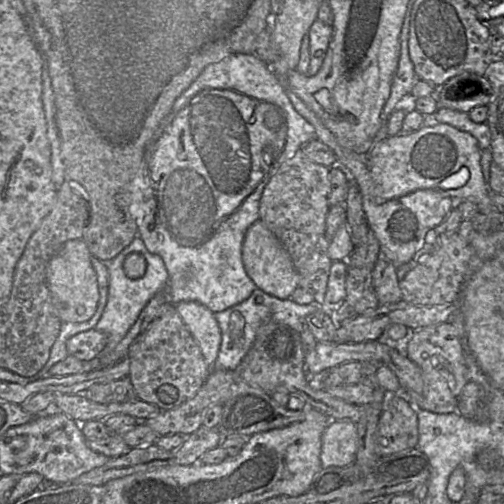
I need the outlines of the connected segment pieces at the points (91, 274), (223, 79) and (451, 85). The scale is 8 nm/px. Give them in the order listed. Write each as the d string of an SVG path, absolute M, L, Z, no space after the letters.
M84 239L70 240L62 246L48 264L47 280L53 304L63 323L85 322L95 315L100 300L98 278Z
M237 53L209 64L178 97L170 114L164 120L156 136L152 139L147 151L147 165L150 171L150 178L156 183L155 222L153 224L142 224L141 222L144 221L144 218L141 218L140 225L138 225L138 235L143 239L146 247L151 252L159 255L164 261L169 275L167 287L169 302L177 305L181 301L197 301L205 305L212 312L218 313L250 297L256 289L256 284L246 272L242 258L242 247L247 230L260 219L260 200L262 193L273 176L268 175L268 172L281 156L284 146L285 148L293 147L294 156L299 149L302 149L314 138L314 126L295 109L285 92L285 88L276 75L263 61L254 55Z
M464 72L437 87L435 97L439 107L469 113L478 106L488 106L493 87L485 76Z

